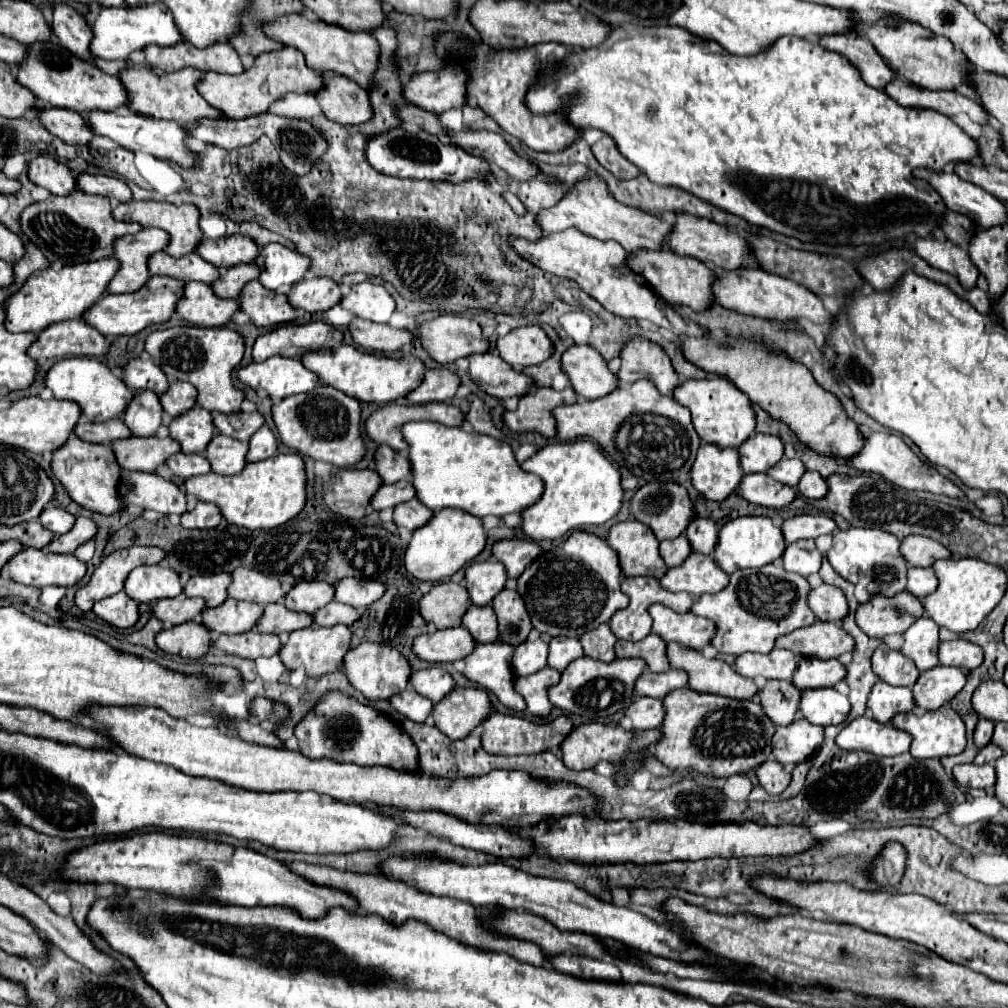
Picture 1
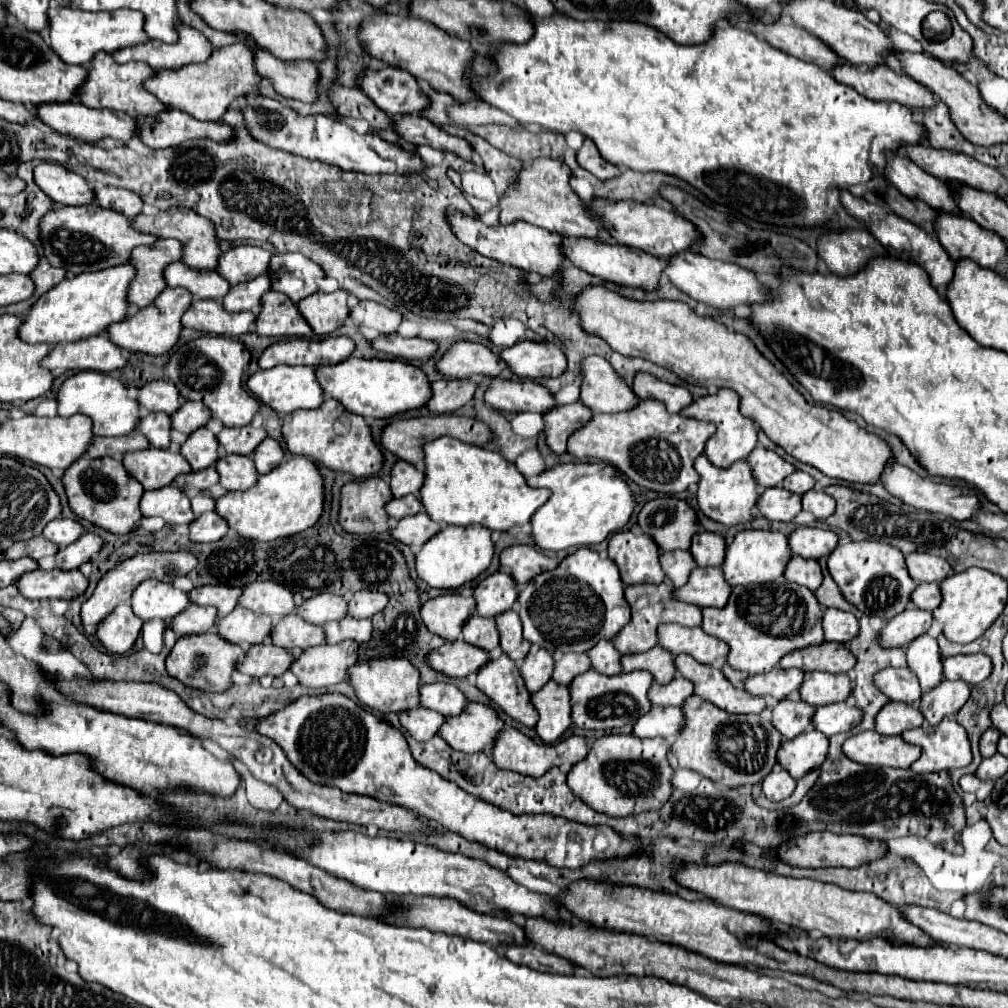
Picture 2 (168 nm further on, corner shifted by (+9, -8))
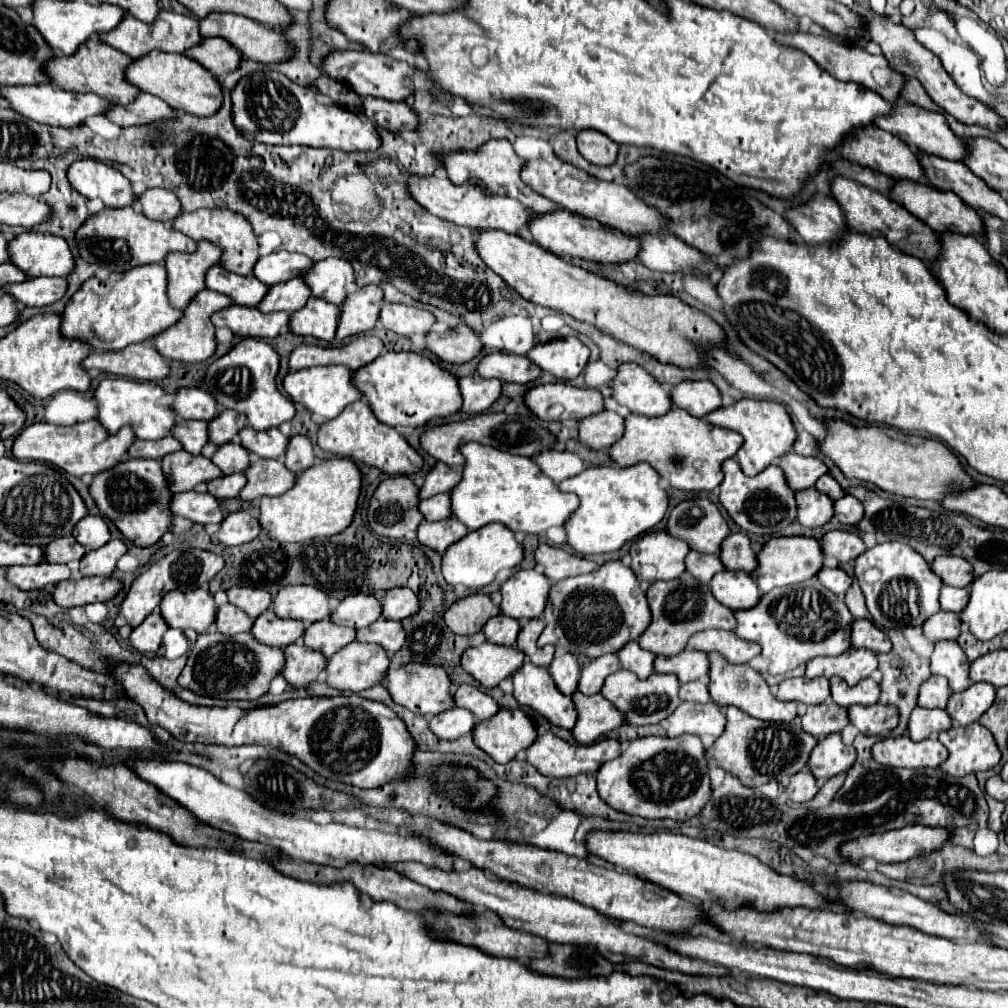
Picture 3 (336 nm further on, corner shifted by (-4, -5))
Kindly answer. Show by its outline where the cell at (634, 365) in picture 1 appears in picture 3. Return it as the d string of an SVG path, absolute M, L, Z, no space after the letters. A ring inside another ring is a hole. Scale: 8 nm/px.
M683 381L671 393L673 405L685 409L693 417L705 417L713 409L721 409L721 393L711 381Z

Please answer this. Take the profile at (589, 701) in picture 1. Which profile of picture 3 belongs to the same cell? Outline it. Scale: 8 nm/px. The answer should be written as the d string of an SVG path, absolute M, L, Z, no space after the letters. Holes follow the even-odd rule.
M619 669L611 677L607 677L601 693L635 727L637 725L651 725L651 723L659 723L659 721L667 719L677 709L677 705L681 703L681 699L679 699L679 679L675 675L661 675L661 673L653 673L649 679L639 679L639 677L635 677L635 673Z

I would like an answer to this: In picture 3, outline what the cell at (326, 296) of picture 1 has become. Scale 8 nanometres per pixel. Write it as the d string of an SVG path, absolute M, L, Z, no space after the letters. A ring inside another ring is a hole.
M367 285L349 293L345 305L341 307L335 339L345 341L347 337L371 331L379 319L381 303L383 303L383 291L377 285Z

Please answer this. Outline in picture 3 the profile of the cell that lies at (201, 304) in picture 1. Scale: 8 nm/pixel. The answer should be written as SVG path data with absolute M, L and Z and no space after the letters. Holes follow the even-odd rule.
M231 305L229 309L217 311L213 317L215 327L229 327L239 337L273 339L289 327L289 313L261 313L255 307Z

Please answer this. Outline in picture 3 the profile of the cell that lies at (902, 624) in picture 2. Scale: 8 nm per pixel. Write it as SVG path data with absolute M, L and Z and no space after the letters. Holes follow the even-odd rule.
M939 611L933 617L929 617L923 625L923 633L929 641L941 641L941 639L953 639L957 641L959 633L961 633L961 621L959 615L955 613L947 613L947 611Z

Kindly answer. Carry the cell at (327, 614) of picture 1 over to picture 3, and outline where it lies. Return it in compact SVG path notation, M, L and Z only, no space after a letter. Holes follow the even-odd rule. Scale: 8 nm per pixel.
M381 617L373 625L369 625L365 629L359 629L357 631L357 641L377 643L377 645L385 647L389 653L397 653L405 643L403 625L399 621L389 621L389 619Z

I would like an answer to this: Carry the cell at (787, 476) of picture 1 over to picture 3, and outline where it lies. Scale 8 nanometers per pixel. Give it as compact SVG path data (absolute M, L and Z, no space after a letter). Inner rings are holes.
M823 475L817 485L815 485L819 491L823 491L825 495L829 495L831 499L837 499L837 497L845 497L845 491L841 489L841 485L831 477L831 475Z

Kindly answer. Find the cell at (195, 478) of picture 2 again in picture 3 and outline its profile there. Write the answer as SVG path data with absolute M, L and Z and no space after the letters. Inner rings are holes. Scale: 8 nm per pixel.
M235 473L235 475L225 475L217 481L209 481L207 489L217 499L235 499L239 497L239 491L243 489L245 483L247 483L247 477L243 473Z

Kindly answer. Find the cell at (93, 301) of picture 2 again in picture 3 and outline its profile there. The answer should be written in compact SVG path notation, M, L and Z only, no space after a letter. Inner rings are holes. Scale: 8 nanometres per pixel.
M163 263L155 265L139 265L125 273L113 273L105 283L97 277L87 279L81 289L71 297L63 313L61 331L67 337L75 337L87 341L97 351L119 351L131 343L143 343L159 335L163 329L169 329L183 317L181 309L175 309L167 297L167 271Z

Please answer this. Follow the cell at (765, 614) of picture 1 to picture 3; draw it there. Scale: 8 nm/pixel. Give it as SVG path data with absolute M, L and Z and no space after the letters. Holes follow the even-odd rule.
M813 577L799 583L799 589L783 587L765 593L753 609L735 611L735 619L735 635L745 641L759 643L763 647L763 657L769 659L769 673L783 675L813 657L841 655L851 649L851 623L855 617L849 613L841 597L825 589L819 579ZM847 633L849 643L845 643Z

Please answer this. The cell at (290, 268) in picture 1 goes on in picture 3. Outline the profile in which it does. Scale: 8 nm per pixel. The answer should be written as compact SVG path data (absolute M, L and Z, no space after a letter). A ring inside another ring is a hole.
M337 257L315 263L301 277L311 287L313 297L319 297L333 305L343 305L347 299L347 285L355 283L351 263Z

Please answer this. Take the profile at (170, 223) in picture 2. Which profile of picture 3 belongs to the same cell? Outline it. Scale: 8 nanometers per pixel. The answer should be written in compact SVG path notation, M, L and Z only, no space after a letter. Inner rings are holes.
M199 209L195 213L181 213L173 227L177 227L181 233L189 235L191 239L195 241L211 241L219 247L223 247L223 257L221 257L221 267L231 271L231 273L237 273L237 275L249 275L255 267L255 261L261 257L259 255L259 239L257 235L253 233L251 229L251 223L235 213L235 211L229 211L229 209Z

